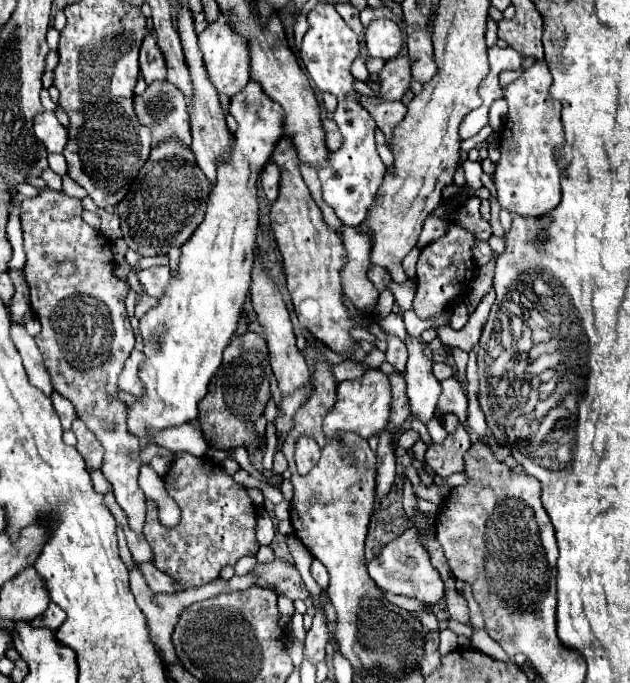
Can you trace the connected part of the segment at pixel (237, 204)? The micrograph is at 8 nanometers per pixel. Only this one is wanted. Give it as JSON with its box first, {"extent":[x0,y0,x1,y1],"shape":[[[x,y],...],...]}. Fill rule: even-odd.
{"extent":[128,84,284,450],"shape":[[[246,84],[246,88],[242,92],[238,92],[232,100],[230,100],[230,114],[236,118],[238,122],[238,130],[234,134],[234,150],[232,154],[224,156],[224,162],[218,166],[218,182],[216,186],[212,188],[210,192],[210,198],[208,198],[208,210],[206,210],[206,216],[204,216],[204,222],[196,228],[196,232],[190,236],[190,240],[180,248],[182,250],[182,256],[180,256],[180,266],[178,266],[178,272],[180,272],[180,278],[172,278],[170,280],[170,286],[166,290],[166,296],[160,298],[160,306],[154,308],[154,310],[148,310],[142,318],[140,318],[140,332],[142,332],[142,338],[144,338],[144,356],[146,360],[142,362],[140,366],[140,382],[142,382],[142,396],[138,396],[138,400],[134,404],[128,406],[128,430],[140,438],[140,450],[148,444],[156,444],[152,440],[152,430],[166,430],[166,428],[176,428],[176,426],[182,426],[186,424],[188,420],[194,420],[198,416],[198,402],[206,396],[208,392],[208,384],[212,380],[212,376],[216,374],[216,370],[220,368],[222,364],[222,352],[224,348],[230,344],[236,328],[238,328],[238,322],[240,322],[240,314],[242,314],[242,306],[246,302],[246,294],[248,294],[248,288],[250,288],[250,270],[252,270],[252,250],[254,250],[254,242],[256,242],[256,230],[258,230],[258,196],[256,196],[256,178],[258,178],[258,172],[260,168],[268,162],[270,154],[272,154],[272,148],[274,144],[282,138],[282,118],[284,118],[284,110],[274,102],[274,100],[268,100],[268,96],[264,94],[264,90],[260,88],[260,84]]]}

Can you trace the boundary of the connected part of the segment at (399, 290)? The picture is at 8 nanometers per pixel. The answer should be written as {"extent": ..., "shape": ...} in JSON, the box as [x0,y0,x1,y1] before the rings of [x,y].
{"extent":[388,280,416,308],"shape":[[[408,280],[406,284],[394,284],[394,282],[390,282],[388,288],[394,292],[396,304],[398,304],[400,308],[412,308],[414,290],[416,290],[416,282],[414,282],[414,280]]]}

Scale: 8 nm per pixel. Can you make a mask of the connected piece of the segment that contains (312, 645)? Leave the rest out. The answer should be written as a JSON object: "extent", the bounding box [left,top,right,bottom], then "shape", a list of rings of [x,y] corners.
{"extent":[304,606,330,664],"shape":[[[316,606],[312,628],[306,634],[306,642],[304,642],[306,650],[304,650],[304,654],[316,664],[316,662],[324,660],[324,656],[326,656],[324,648],[326,648],[328,642],[330,642],[330,634],[328,634],[328,628],[326,628],[326,614],[322,612],[322,608]]]}

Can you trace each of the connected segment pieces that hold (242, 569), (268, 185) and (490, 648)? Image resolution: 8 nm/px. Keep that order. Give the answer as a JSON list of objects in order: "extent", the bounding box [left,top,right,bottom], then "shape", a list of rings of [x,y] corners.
[{"extent":[234,556,257,576],"shape":[[[244,556],[234,566],[235,574],[238,576],[248,574],[256,564],[257,560],[255,556]]]},{"extent":[262,162,280,202],"shape":[[[268,162],[262,170],[262,188],[268,198],[268,202],[274,202],[278,198],[278,188],[280,188],[280,170],[274,162]]]},{"extent":[472,630,514,664],"shape":[[[480,630],[480,632],[474,632],[472,634],[472,644],[474,644],[474,648],[478,648],[480,652],[484,652],[484,654],[488,654],[488,656],[492,656],[492,658],[496,658],[496,660],[502,660],[502,662],[508,662],[508,664],[514,664],[508,656],[506,656],[506,652],[484,632],[484,630]]]}]

